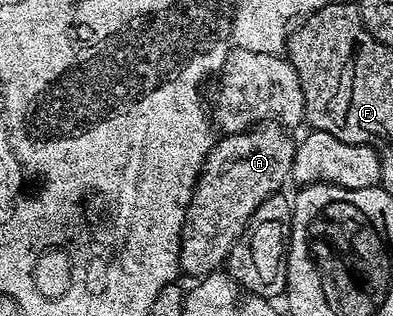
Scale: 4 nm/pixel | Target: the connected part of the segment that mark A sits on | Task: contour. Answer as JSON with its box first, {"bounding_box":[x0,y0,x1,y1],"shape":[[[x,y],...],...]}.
{"bounding_box":[181,121,295,277],"shape":[[[266,121],[250,127],[248,131],[234,135],[222,134],[214,142],[201,176],[197,178],[189,208],[185,211],[185,224],[181,230],[181,271],[184,274],[200,277],[218,270],[228,260],[229,250],[245,231],[255,209],[259,209],[259,205],[263,205],[267,197],[278,194],[285,182],[290,182],[295,139],[289,135],[292,134],[286,128],[276,122]]]}

